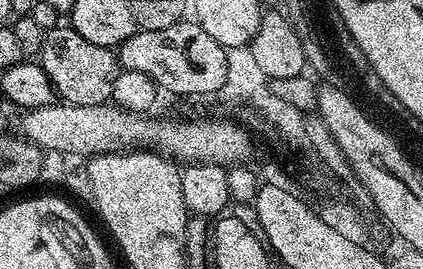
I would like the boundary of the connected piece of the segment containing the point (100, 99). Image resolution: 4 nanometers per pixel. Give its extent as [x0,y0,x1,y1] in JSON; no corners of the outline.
[40,25,120,105]

